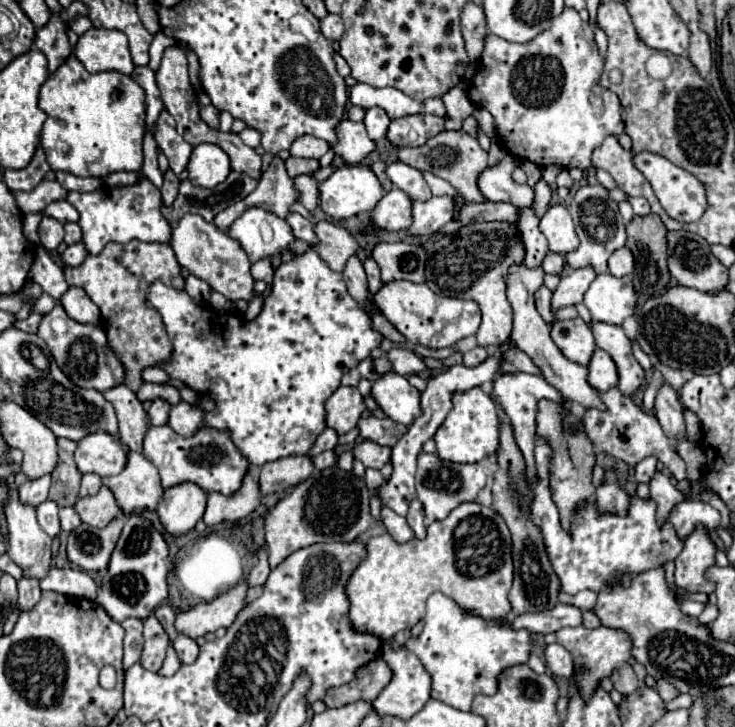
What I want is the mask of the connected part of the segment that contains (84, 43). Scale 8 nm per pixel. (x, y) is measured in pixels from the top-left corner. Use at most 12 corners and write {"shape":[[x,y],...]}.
{"shape":[[87,30],[75,56],[89,72],[135,68],[127,36]]}

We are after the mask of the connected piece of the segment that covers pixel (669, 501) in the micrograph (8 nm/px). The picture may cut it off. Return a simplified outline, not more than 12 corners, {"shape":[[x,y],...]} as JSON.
{"shape":[[661,472],[651,480],[659,526],[685,496]]}

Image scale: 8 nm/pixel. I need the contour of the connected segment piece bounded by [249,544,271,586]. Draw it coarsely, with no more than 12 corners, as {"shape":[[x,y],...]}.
{"shape":[[259,546],[259,562],[249,574],[249,586],[263,584],[271,572],[267,546]]}

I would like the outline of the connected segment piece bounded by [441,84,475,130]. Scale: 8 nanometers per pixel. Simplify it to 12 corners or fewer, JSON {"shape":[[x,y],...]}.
{"shape":[[465,86],[451,88],[441,98],[447,106],[445,130],[459,130],[475,106]]}

